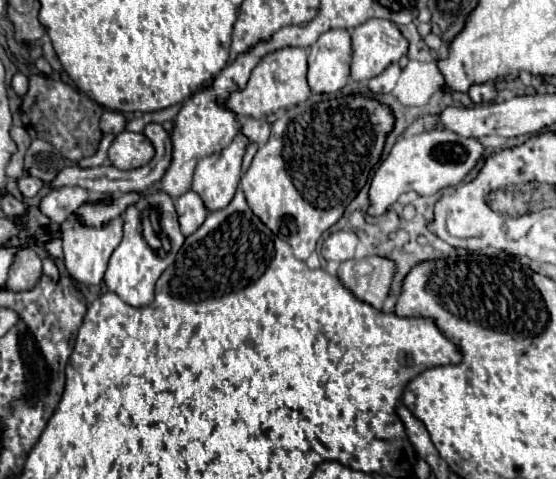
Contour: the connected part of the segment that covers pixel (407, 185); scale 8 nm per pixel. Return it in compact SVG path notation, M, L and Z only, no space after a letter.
M431 130L415 136L407 136L395 142L389 156L375 170L369 184L369 216L383 216L395 203L415 207L417 198L427 198L440 193L447 186L459 184L483 154L479 140L457 136L449 130Z

